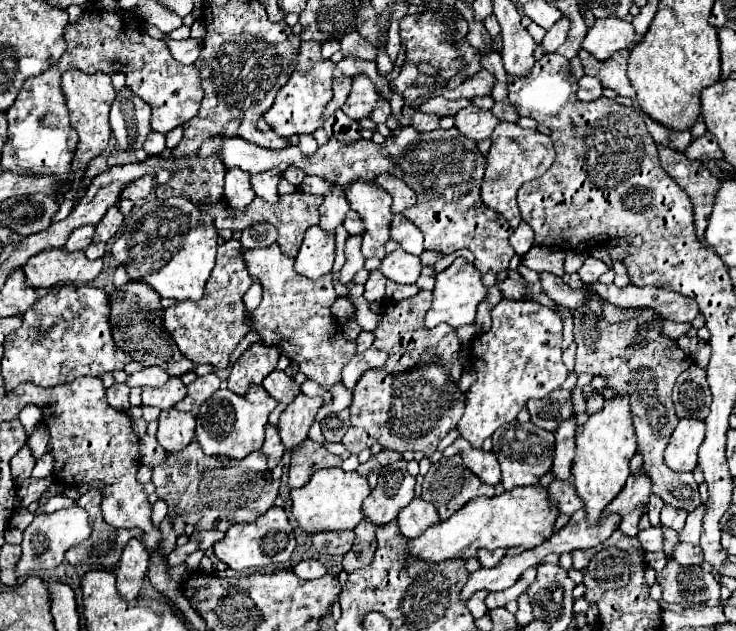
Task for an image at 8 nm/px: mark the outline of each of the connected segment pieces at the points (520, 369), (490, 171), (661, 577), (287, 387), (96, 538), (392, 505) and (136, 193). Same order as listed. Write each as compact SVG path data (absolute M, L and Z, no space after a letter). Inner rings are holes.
M502 299L492 309L492 329L476 337L472 349L478 381L468 389L466 411L458 421L460 437L472 447L482 447L482 441L498 427L516 419L528 399L548 395L568 377L562 363L562 319L554 309L536 301Z
M498 123L492 133L492 147L486 157L486 175L482 181L482 201L486 207L502 213L508 223L516 229L522 221L520 209L516 203L518 189L532 179L538 179L554 163L554 143L548 135L536 129L522 129L516 123Z
M670 559L656 577L664 589L664 601L668 603L678 603L690 609L720 605L720 585L714 575L702 567L686 567Z
M272 371L262 381L262 385L280 403L290 403L300 393L300 385L292 377L288 377L284 371Z
M90 489L76 501L76 505L86 509L92 519L92 535L74 549L68 549L66 561L70 565L92 565L98 569L110 569L114 563L118 563L126 543L132 539L130 529L114 529L104 523L100 501L102 493L98 489Z
M396 461L396 463L386 465L386 467L380 471L376 489L374 489L372 495L370 495L368 499L364 499L364 503L362 503L362 515L364 515L370 523L374 523L376 527L394 521L394 519L398 517L398 511L404 509L404 507L414 499L414 485L416 485L416 479L406 471L406 461Z
M144 175L132 183L128 183L124 187L124 191L120 193L122 199L132 199L132 201L140 201L140 199L146 199L150 195L150 191L154 189L154 177L150 175Z

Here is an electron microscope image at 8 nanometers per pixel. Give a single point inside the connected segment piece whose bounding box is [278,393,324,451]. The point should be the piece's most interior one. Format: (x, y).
(295, 422)

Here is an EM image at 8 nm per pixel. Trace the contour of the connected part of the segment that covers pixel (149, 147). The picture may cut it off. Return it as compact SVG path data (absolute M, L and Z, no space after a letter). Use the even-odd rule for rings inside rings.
M152 131L152 133L148 135L146 143L144 143L144 149L148 151L148 155L158 155L158 153L162 153L162 151L166 149L166 145L164 145L164 135Z

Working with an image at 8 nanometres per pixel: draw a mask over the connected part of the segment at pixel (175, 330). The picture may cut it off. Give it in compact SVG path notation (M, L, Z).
M236 239L218 247L216 267L206 285L206 293L200 301L180 301L170 309L164 309L164 325L174 337L178 349L196 363L208 363L214 367L228 367L228 355L238 341L248 333L248 311L242 303L242 295L250 289L252 279L242 259L242 245Z

